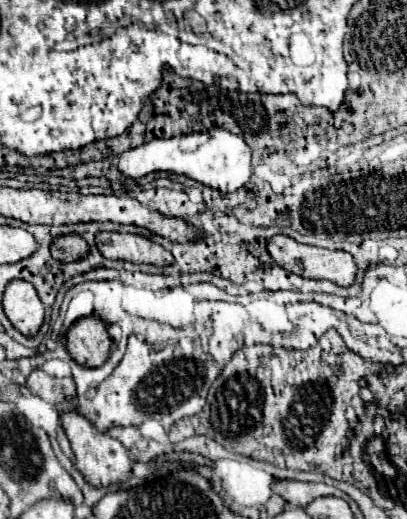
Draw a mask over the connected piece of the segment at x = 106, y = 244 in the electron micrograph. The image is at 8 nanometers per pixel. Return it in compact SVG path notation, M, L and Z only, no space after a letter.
M100 232L96 236L96 246L102 252L102 256L110 260L124 260L136 264L144 262L154 266L168 266L174 262L174 256L168 250L138 234Z

